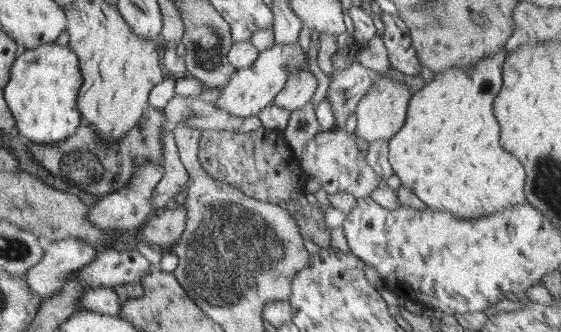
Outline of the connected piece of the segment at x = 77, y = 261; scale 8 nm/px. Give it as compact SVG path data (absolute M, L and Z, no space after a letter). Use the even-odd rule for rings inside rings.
M66 237L51 242L41 261L23 275L30 288L43 301L58 292L69 274L96 258L99 249L78 237Z

